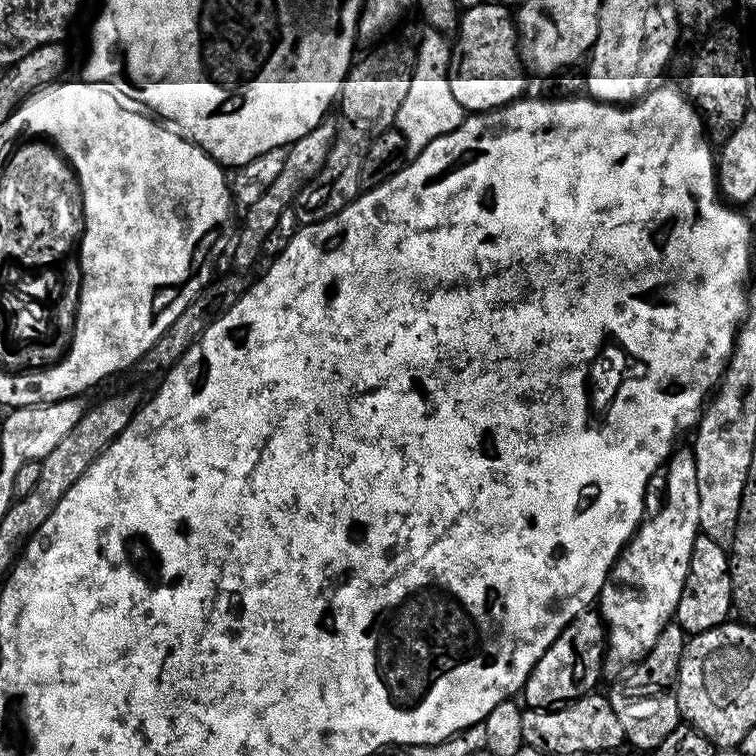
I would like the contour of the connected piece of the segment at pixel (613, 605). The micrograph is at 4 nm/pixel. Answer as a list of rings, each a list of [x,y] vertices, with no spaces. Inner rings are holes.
[[[677,451],[666,468],[668,504],[654,518],[649,517],[634,535],[608,576],[598,601],[606,627],[608,649],[605,673],[623,673],[652,652],[665,628],[673,623],[689,577],[694,542],[701,535],[698,468],[695,453]]]

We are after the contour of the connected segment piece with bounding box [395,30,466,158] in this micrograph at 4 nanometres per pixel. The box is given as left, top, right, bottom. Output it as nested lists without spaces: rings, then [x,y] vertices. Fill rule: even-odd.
[[[425,31],[424,41],[419,41],[416,54],[416,69],[410,82],[410,94],[406,94],[406,102],[402,102],[402,110],[398,110],[395,131],[406,138],[406,150],[409,157],[415,158],[430,146],[430,142],[438,142],[438,138],[446,138],[446,134],[454,134],[464,125],[466,113],[454,98],[454,90],[450,79],[450,65],[454,60],[454,48],[448,45],[449,37],[445,33]]]

